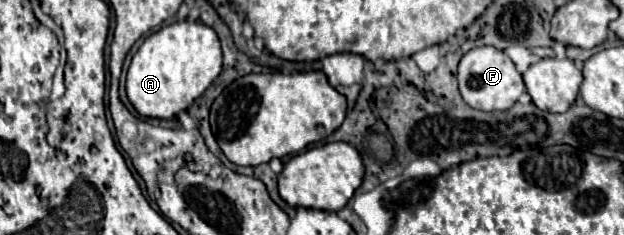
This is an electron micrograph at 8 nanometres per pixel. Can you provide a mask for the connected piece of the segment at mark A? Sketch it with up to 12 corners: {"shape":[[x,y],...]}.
{"shape":[[213,28],[147,36],[127,72],[145,118],[173,118],[221,72]]}

